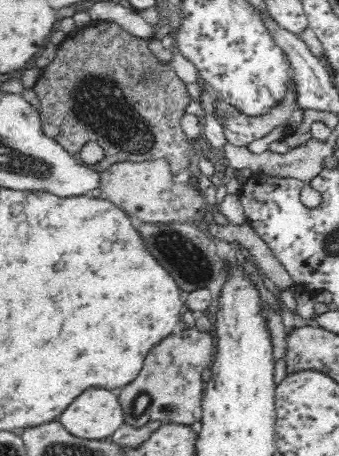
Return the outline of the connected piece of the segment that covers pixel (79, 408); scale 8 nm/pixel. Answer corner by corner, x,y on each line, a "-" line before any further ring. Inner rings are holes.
93,387
79,394
59,415
71,434
92,440
110,438
124,423
123,406
109,389

